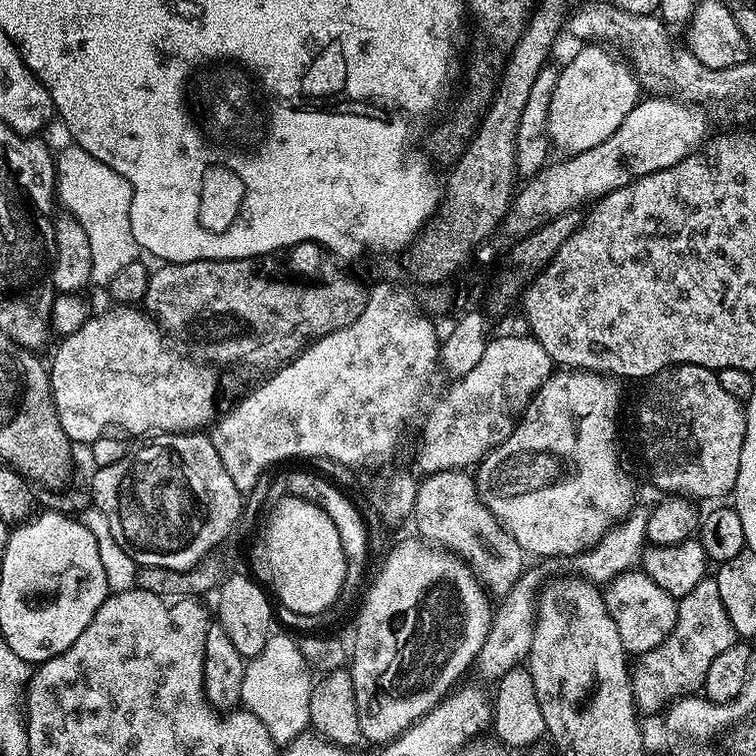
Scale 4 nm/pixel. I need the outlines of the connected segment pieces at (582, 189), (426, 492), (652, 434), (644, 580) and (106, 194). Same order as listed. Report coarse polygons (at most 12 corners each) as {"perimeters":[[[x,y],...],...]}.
{"perimeters":[[[641,99],[606,142],[515,193],[511,238],[674,166],[705,139],[699,107]],[[467,471],[429,472],[412,516],[471,565],[489,593],[526,554]],[[657,372],[636,412],[661,493],[736,486],[745,405],[716,372]],[[643,570],[603,589],[625,653],[670,634],[677,597]],[[68,142],[54,156],[65,209],[90,238],[91,283],[138,259],[132,187]]]}

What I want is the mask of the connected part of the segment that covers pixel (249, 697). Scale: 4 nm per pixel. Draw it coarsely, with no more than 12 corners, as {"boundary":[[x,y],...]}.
{"boundary":[[273,634],[247,661],[240,695],[280,738],[310,724],[313,669]]}

